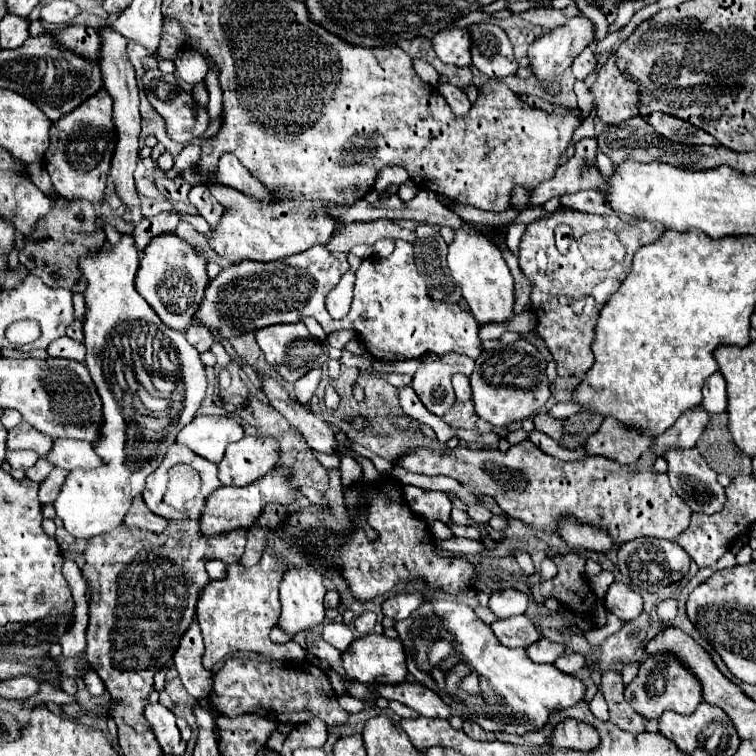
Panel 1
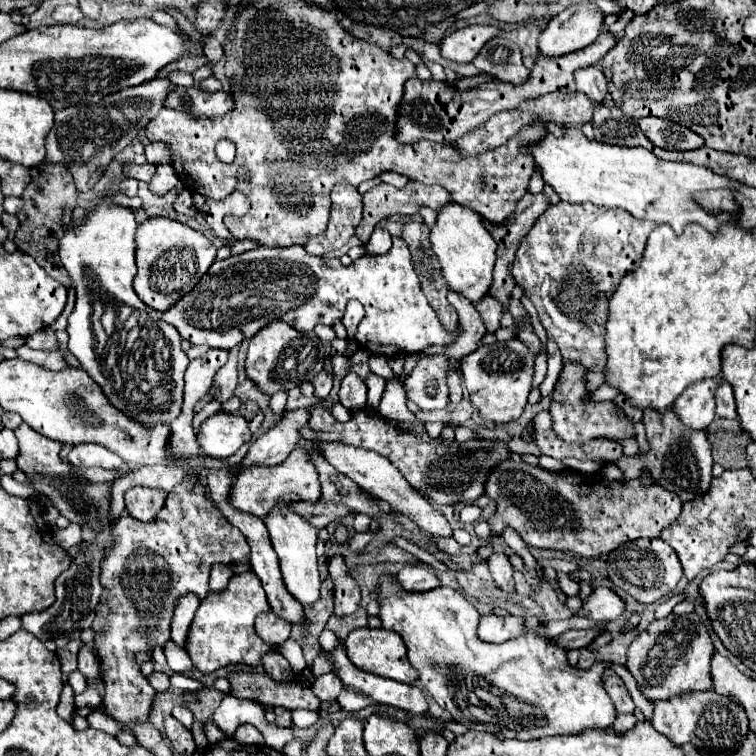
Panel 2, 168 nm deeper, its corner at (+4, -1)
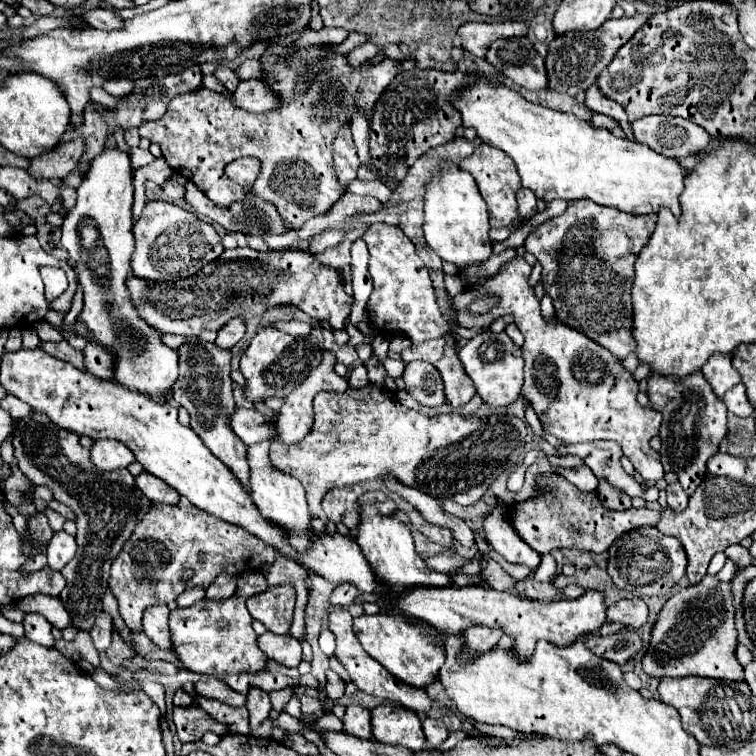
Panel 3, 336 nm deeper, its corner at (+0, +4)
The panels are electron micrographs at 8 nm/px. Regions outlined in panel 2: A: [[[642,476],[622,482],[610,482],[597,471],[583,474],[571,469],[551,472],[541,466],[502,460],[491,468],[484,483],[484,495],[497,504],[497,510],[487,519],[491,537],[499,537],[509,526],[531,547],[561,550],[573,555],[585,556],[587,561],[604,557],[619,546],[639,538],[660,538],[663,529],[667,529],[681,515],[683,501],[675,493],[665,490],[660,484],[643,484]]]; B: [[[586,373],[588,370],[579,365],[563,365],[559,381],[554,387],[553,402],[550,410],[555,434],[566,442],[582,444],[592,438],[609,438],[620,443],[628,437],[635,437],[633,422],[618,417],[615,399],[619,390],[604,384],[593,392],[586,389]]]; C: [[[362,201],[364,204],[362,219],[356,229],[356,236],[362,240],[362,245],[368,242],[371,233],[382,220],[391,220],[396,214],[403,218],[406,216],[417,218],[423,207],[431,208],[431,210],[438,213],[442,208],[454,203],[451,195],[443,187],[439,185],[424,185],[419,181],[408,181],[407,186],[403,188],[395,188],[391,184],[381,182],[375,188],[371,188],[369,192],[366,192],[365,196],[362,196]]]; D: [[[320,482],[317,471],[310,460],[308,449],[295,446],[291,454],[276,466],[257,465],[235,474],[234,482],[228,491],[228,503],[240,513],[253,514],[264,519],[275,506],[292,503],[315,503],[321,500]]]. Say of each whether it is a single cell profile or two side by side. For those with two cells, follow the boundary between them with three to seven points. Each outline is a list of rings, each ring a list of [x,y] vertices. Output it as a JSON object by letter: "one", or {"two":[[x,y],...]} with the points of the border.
{"A":"one","B":{"two":[[589,392],[588,397],[592,401],[611,401]]},"C":"one","D":"one"}

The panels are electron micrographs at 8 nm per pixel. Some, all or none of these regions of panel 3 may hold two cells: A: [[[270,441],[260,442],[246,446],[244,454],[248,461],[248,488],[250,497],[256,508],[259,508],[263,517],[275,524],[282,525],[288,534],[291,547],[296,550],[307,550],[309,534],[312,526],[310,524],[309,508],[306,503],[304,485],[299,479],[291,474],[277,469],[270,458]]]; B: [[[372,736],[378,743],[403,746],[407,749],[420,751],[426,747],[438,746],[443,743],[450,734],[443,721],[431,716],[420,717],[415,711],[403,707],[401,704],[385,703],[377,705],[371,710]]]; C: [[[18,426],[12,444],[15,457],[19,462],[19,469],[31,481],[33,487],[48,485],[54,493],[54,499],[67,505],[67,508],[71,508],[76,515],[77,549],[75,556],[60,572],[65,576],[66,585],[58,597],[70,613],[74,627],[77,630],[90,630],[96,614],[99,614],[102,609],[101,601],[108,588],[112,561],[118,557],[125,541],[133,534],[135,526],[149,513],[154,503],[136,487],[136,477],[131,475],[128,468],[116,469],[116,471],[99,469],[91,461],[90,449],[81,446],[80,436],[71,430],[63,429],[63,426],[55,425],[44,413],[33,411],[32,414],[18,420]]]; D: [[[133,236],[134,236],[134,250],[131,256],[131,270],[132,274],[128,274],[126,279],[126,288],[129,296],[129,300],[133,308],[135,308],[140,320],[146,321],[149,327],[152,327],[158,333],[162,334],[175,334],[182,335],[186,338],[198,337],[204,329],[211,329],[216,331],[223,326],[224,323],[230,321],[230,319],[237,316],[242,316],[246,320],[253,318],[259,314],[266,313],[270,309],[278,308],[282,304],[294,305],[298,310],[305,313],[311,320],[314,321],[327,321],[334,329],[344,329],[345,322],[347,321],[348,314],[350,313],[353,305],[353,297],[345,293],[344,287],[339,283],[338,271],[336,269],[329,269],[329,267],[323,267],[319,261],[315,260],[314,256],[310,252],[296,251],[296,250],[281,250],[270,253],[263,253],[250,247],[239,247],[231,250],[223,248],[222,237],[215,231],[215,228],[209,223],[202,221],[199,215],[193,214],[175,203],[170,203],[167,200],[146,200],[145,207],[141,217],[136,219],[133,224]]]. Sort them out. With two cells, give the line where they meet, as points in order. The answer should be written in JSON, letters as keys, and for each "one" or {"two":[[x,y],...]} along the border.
{"A":"one","B":{"two":[[422,717],[421,726],[427,746]]},"C":"one","D":{"two":[[226,250],[223,250],[197,272],[177,280],[151,280],[147,277],[132,274]]}}

